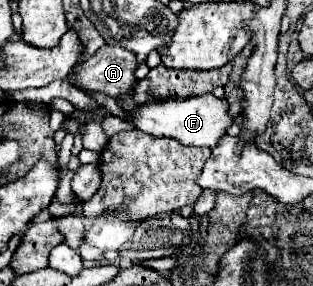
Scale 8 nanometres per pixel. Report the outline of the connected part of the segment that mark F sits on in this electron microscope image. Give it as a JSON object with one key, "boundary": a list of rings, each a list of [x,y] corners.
{"boundary":[[[132,92],[120,96],[120,102],[126,112],[130,112],[132,124],[152,136],[164,136],[164,138],[174,138],[186,146],[218,146],[218,142],[226,136],[226,130],[232,126],[234,116],[228,112],[228,102],[224,98],[216,98],[214,94],[204,94],[196,98],[186,98],[186,100],[150,100],[142,106],[136,106],[132,102]]]}

